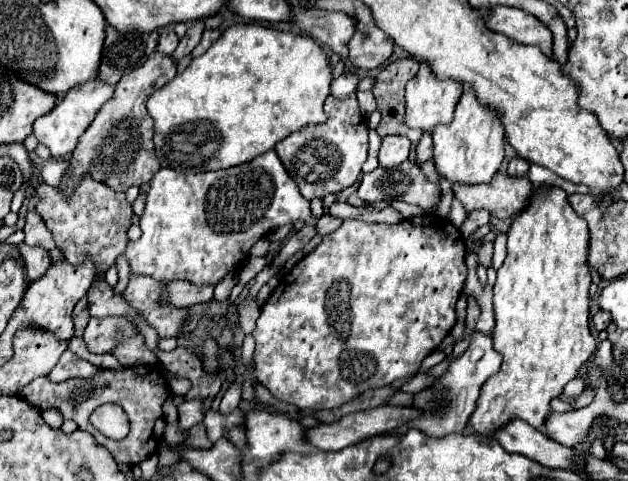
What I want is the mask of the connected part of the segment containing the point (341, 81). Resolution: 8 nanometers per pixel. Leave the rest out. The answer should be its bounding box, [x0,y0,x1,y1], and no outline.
[331,73,359,99]

